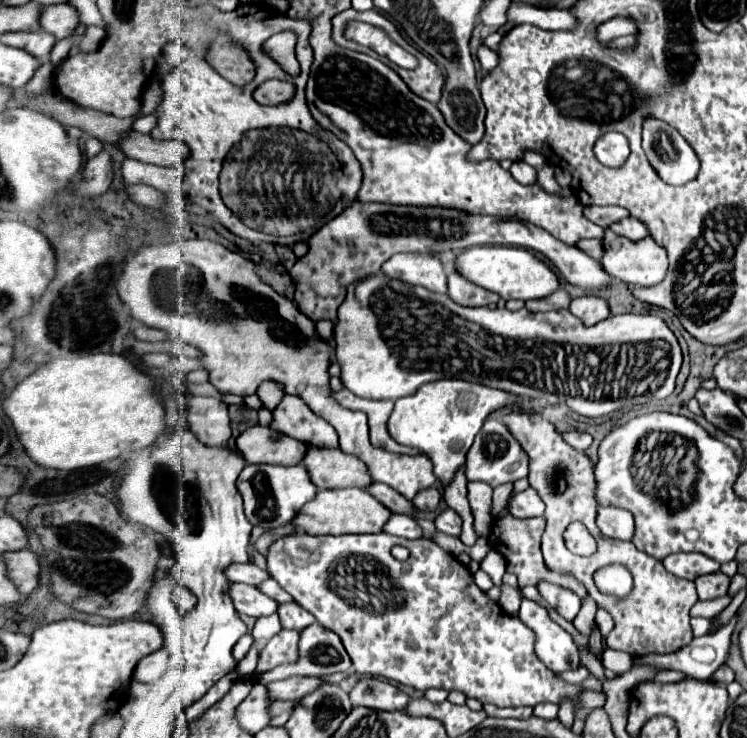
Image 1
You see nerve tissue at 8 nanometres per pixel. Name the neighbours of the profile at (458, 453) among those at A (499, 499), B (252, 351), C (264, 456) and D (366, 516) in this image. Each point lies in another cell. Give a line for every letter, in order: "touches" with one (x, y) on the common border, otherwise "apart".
A: apart
B: touches (431, 463)
C: apart
D: apart

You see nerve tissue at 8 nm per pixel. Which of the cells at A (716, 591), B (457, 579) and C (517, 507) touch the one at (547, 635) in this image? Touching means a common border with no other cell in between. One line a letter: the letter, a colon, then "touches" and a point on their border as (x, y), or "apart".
A: apart
B: touches (534, 645)
C: apart

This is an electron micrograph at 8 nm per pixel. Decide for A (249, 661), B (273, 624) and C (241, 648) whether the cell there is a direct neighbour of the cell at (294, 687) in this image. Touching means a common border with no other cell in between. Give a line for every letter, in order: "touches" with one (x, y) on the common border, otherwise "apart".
A: apart
B: apart
C: apart

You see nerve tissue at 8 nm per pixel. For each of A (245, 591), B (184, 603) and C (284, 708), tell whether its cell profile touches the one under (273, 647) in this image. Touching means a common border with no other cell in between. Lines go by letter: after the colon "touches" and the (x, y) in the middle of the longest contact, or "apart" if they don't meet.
A: apart
B: apart
C: apart

